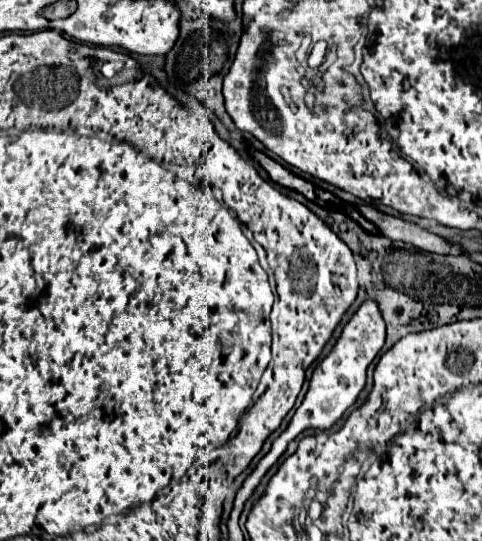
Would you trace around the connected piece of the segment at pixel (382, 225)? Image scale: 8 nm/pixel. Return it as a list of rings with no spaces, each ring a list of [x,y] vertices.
[[[357,205],[357,209],[361,211],[361,215],[365,219],[375,223],[375,227],[379,229],[379,233],[383,237],[387,237],[391,241],[405,241],[405,243],[415,245],[417,249],[431,251],[431,253],[451,253],[451,255],[461,253],[459,245],[451,245],[443,237],[433,235],[433,233],[417,227],[415,223],[407,223],[399,217],[385,215],[385,213],[377,211],[373,205]]]

